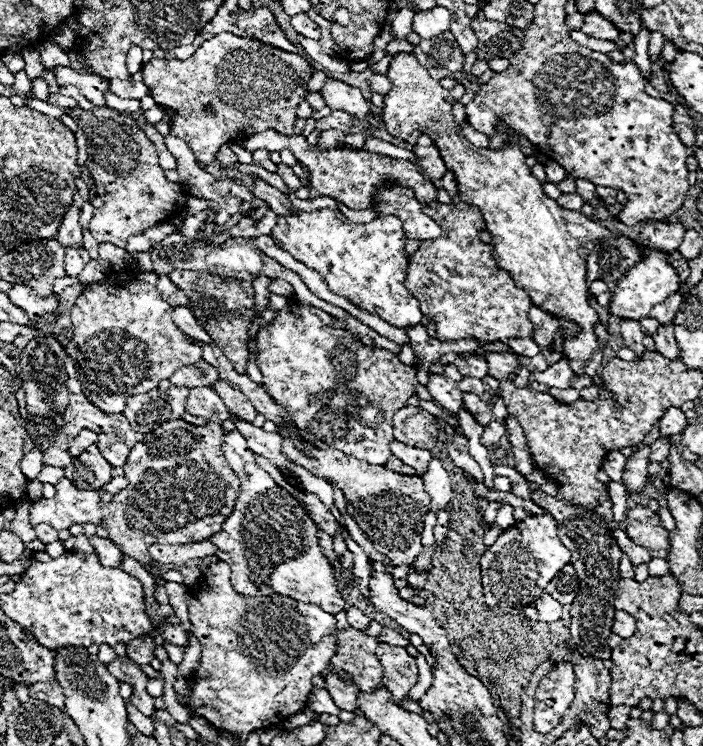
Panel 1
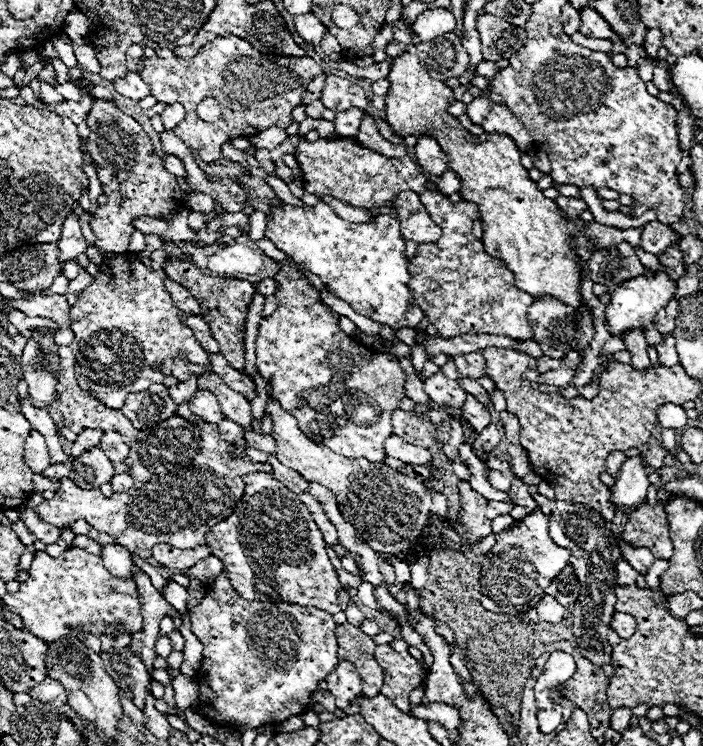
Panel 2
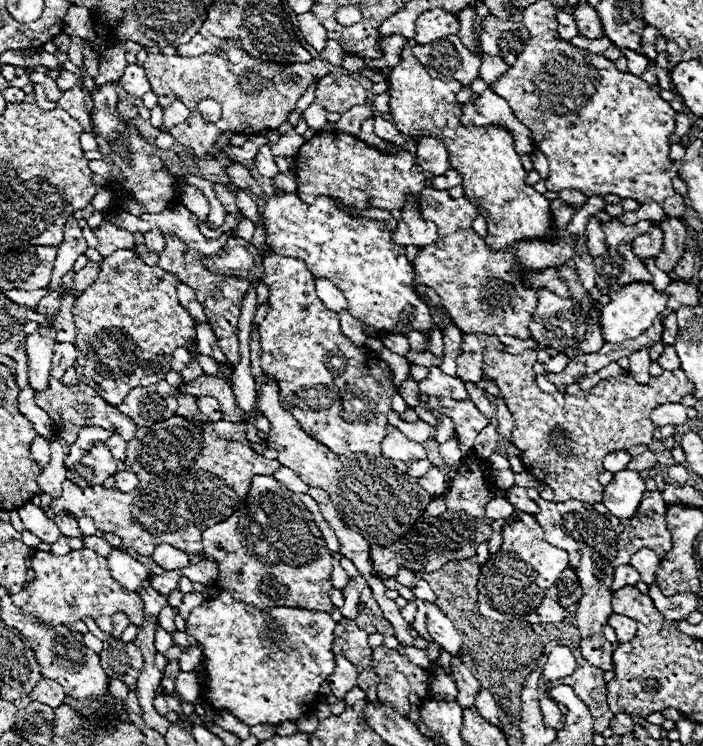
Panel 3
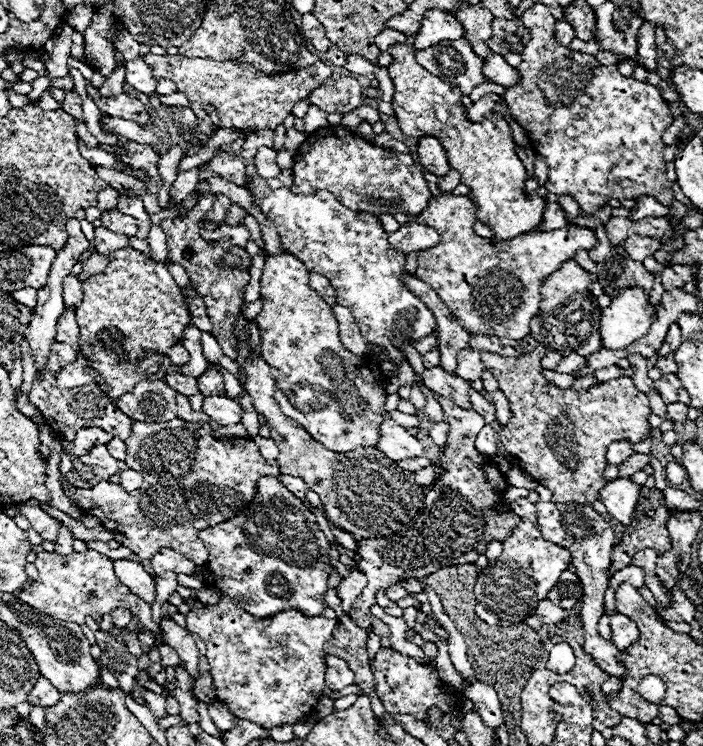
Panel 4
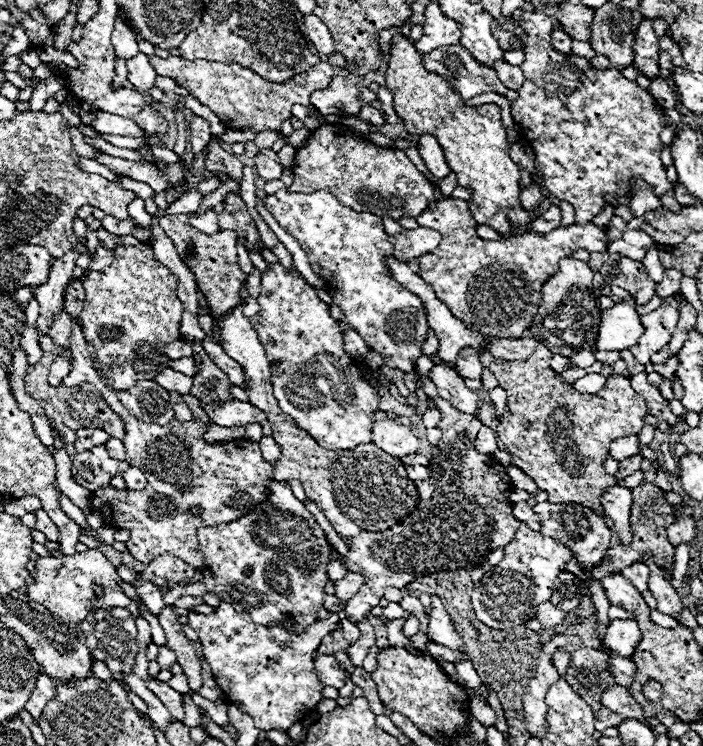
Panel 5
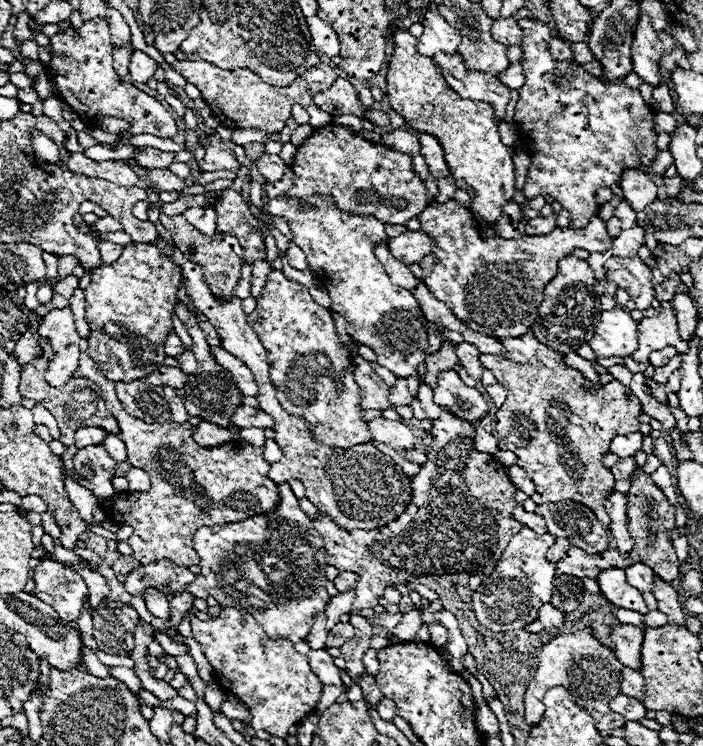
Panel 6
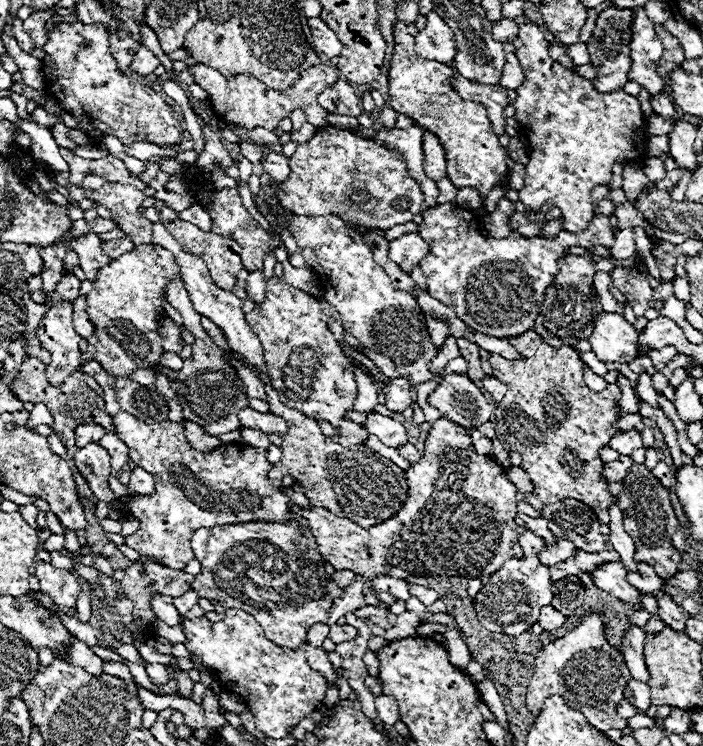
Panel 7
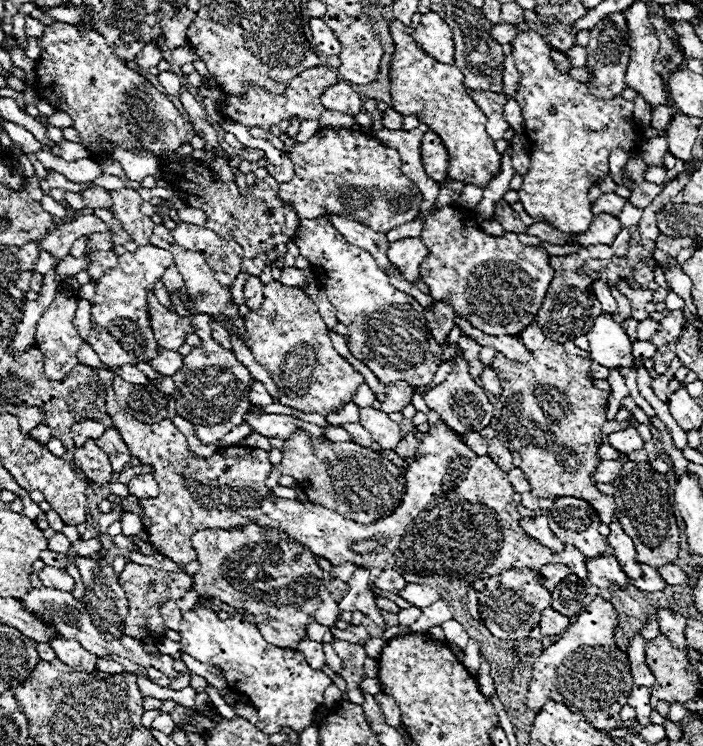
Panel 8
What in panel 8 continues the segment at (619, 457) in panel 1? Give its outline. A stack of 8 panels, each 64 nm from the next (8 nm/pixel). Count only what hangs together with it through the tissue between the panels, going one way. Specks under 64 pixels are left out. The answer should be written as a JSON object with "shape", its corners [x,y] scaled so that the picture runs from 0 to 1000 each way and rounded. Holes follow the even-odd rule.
{"shape":[[[893,571],[893,574],[888,574],[888,576],[871,579],[871,582],[865,584],[865,595],[868,595],[871,601],[876,601],[879,606],[893,609],[893,606],[899,606],[899,603],[910,603],[916,592],[913,592],[913,587],[908,584],[905,574],[902,574],[902,571]]]}

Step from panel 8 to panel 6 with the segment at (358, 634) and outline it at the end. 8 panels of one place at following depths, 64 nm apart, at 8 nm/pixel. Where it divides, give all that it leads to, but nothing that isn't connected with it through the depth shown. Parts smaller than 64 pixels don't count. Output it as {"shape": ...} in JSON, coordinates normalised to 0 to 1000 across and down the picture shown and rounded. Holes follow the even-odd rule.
{"shape":[[[481,834],[478,839],[469,842],[467,855],[464,855],[464,866],[484,869],[489,861],[495,861],[498,855],[504,855],[504,850],[506,850],[504,839],[498,839],[495,834]]]}

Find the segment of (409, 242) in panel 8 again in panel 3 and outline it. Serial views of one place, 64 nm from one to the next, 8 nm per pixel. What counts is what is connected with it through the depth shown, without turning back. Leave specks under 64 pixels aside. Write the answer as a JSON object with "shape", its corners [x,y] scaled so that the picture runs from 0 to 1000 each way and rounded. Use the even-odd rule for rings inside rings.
{"shape":[[[586,271],[572,282],[572,292],[566,295],[566,308],[560,311],[560,324],[572,330],[612,330],[623,322],[623,306],[615,298],[603,298],[597,292],[597,282],[589,279]]]}

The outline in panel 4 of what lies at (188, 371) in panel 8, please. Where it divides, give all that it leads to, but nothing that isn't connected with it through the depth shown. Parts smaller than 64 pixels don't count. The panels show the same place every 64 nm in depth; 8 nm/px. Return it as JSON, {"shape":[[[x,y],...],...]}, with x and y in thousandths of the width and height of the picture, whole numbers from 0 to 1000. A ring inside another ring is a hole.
{"shape":[[[293,493],[287,504],[282,504],[282,517],[287,531],[313,531],[319,528],[319,507],[307,493]]]}

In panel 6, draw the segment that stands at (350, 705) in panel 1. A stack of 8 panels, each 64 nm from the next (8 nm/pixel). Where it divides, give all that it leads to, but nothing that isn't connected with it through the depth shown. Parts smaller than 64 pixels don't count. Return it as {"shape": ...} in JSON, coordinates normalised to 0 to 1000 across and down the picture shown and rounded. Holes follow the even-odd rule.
{"shape":[[[441,871],[438,885],[441,885],[441,895],[447,895],[447,903],[452,903],[461,920],[486,920],[481,895],[464,871]]]}

